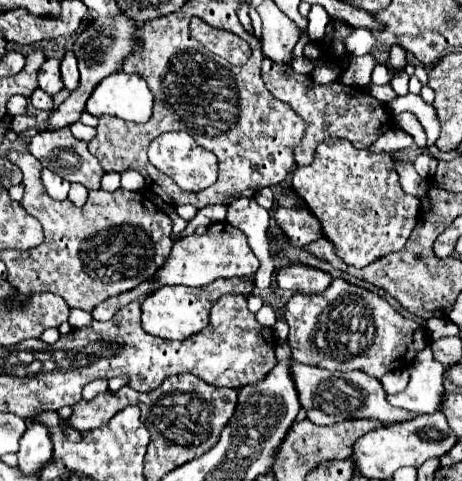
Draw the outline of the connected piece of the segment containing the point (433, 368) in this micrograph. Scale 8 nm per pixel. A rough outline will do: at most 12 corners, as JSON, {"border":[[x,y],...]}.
{"border":[[424,347],[408,367],[410,383],[386,395],[394,407],[440,409],[444,367]]}

